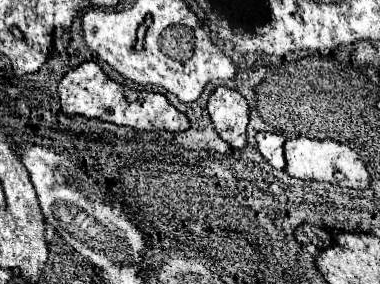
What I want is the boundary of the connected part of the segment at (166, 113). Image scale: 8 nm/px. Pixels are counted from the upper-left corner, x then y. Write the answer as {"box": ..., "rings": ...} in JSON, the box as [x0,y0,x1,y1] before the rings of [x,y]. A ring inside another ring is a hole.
{"box":[58,61,190,131],"rings":[[[86,61],[82,65],[78,65],[76,69],[70,69],[60,85],[58,85],[58,93],[60,93],[60,103],[62,103],[62,111],[66,115],[86,115],[86,117],[98,117],[116,125],[128,125],[134,129],[146,129],[146,131],[154,131],[154,129],[166,129],[166,131],[184,131],[190,127],[190,119],[180,113],[164,95],[160,93],[142,93],[136,89],[128,89],[116,81],[112,81],[98,63],[94,61]]]}

